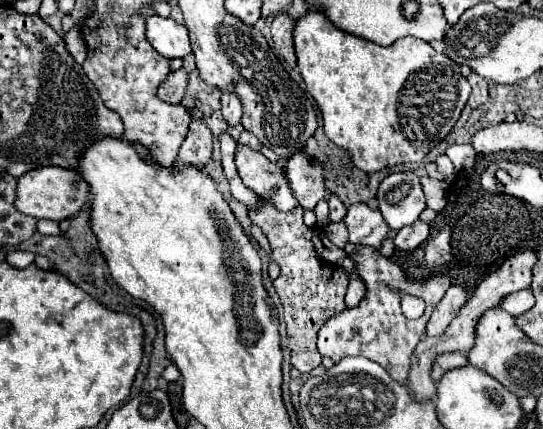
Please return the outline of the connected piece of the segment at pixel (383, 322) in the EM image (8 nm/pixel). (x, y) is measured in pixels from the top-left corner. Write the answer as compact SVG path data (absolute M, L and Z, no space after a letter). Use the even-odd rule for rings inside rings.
M361 250L359 266L363 266L363 274L359 276L367 286L365 296L357 308L343 310L321 326L317 334L317 350L321 352L321 356L329 356L333 362L339 362L345 356L365 356L381 364L393 380L405 384L409 374L409 356L413 354L413 348L417 346L421 336L425 336L425 324L431 316L431 310L443 298L443 294L451 286L451 280L449 276L433 276L425 284L409 282L395 262L381 254L375 254L375 250ZM401 294L423 298L425 314L417 320L407 320L401 312Z

